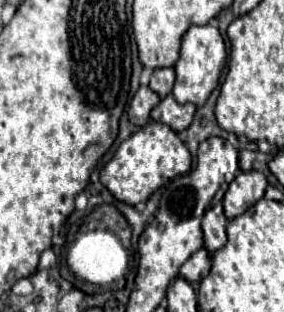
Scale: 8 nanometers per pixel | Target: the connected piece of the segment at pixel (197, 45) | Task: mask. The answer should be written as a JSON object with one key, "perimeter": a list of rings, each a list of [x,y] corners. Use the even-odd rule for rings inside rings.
{"perimeter":[[[205,24],[205,26],[191,26],[187,30],[187,34],[183,36],[183,44],[181,44],[181,56],[175,64],[175,72],[177,72],[177,80],[175,80],[175,88],[173,88],[173,96],[179,104],[187,104],[193,102],[195,106],[203,106],[209,98],[209,94],[217,88],[221,72],[225,68],[225,60],[227,60],[227,48],[223,42],[223,36],[219,32],[217,26],[213,24]]]}

